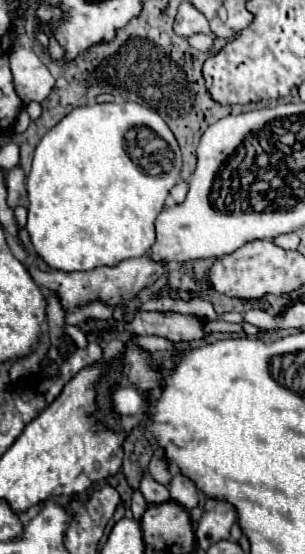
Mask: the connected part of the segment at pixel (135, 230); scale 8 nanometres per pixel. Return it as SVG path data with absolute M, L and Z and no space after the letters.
M103 103L103 105L91 105L91 107L79 107L73 109L65 119L61 119L37 145L35 155L33 155L33 165L27 175L27 193L29 193L29 219L27 219L27 231L31 237L31 243L35 247L35 253L51 267L59 271L91 271L103 265L117 265L123 259L131 257L141 257L147 253L155 241L155 219L159 211L165 205L165 199L169 191L175 187L177 179L181 173L181 151L179 145L167 127L167 123L161 119L159 113L137 105L137 103Z

